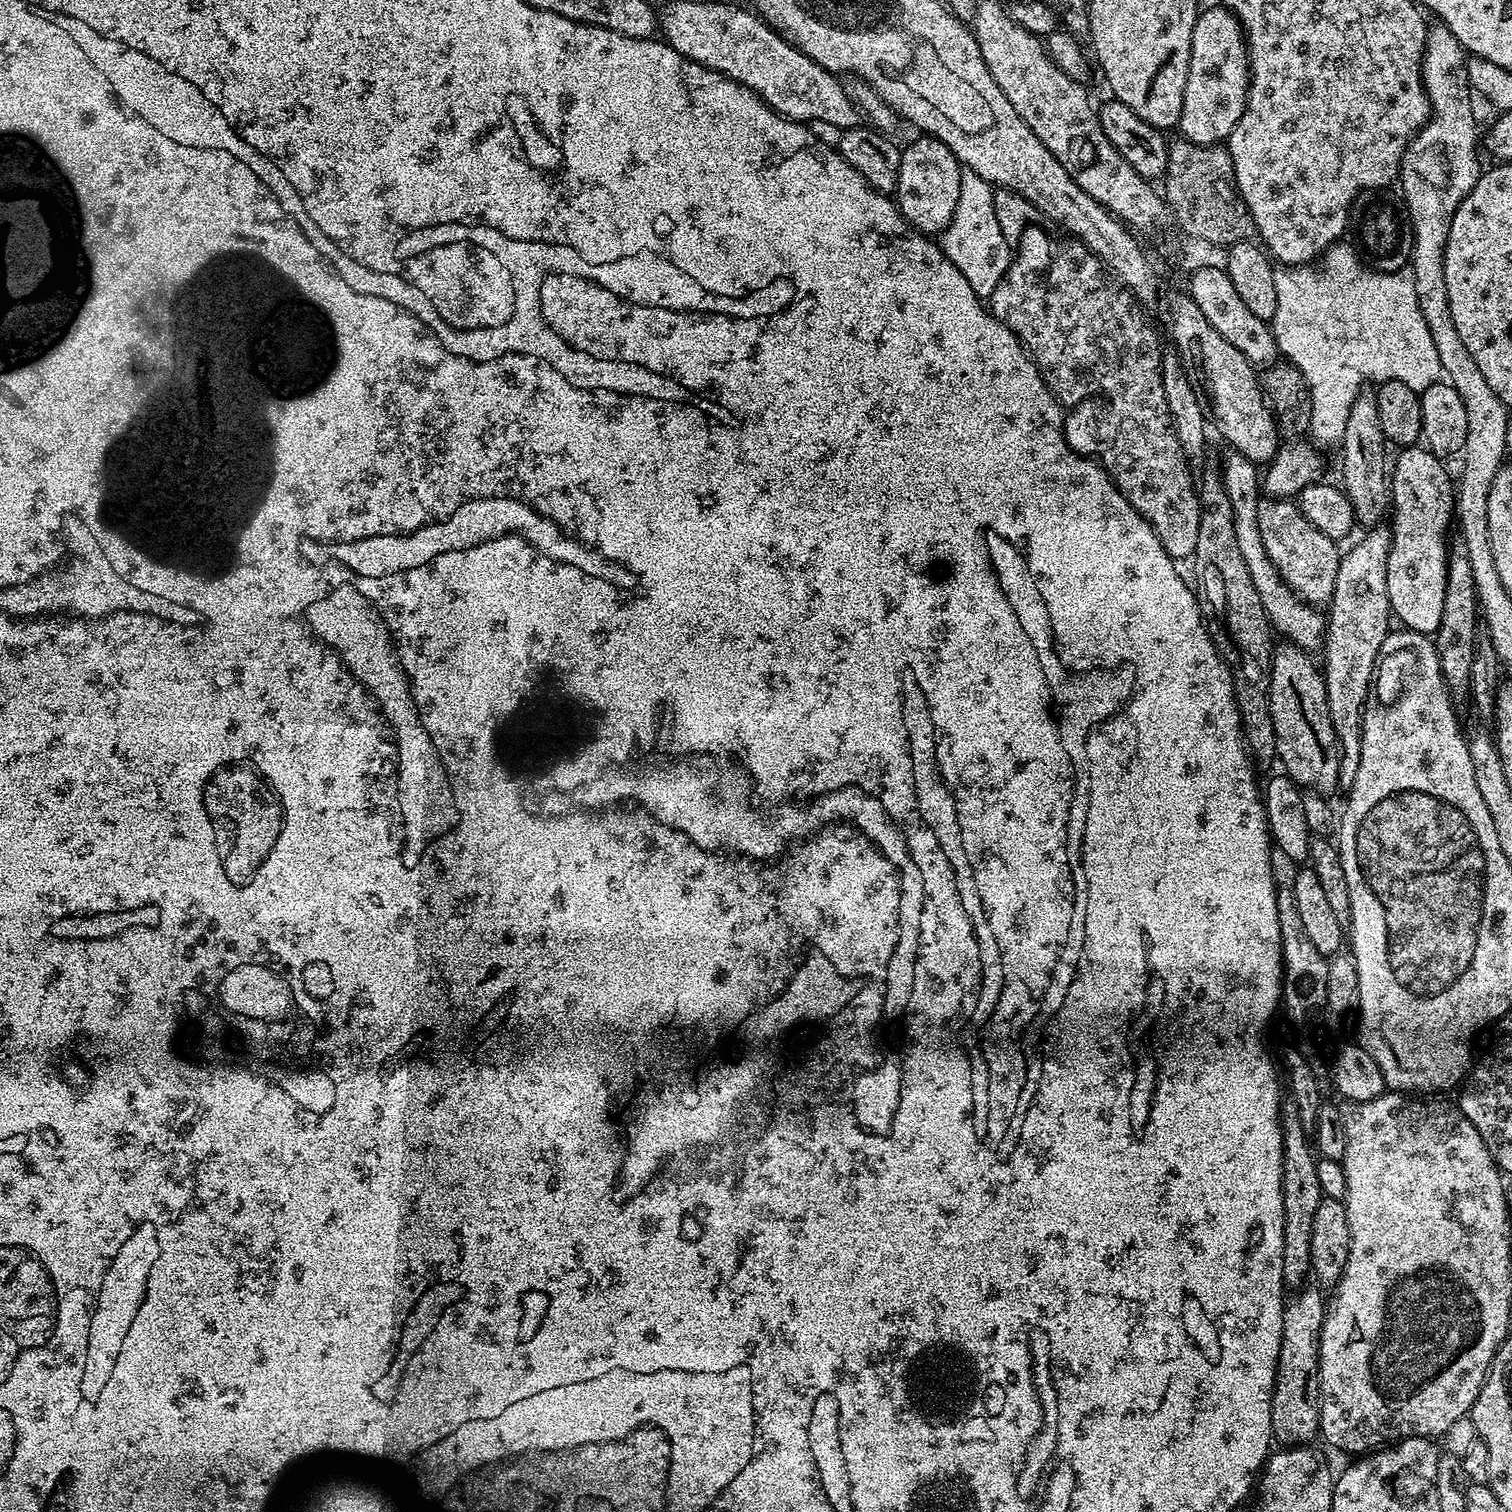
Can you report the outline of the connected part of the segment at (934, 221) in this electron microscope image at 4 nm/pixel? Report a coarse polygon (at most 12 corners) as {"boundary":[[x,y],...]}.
{"boundary":[[936,136],[904,144],[894,199],[911,227],[947,228],[958,157]]}

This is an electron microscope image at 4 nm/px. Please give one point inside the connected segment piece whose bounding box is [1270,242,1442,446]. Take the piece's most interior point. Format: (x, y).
(1340, 325)

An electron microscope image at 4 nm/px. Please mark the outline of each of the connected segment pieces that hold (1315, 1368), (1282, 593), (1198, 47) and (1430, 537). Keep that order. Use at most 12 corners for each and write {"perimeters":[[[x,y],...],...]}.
{"perimeters":[[[1319,1287],[1284,1306],[1272,1434],[1320,1436]],[[1240,452],[1219,469],[1238,550],[1268,623],[1321,647],[1326,616],[1280,576],[1258,534],[1262,476]],[[1223,6],[1197,15],[1178,132],[1227,141],[1248,97],[1248,42]],[[1424,446],[1390,468],[1386,590],[1409,632],[1446,602],[1454,480]]]}

